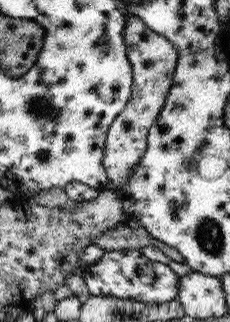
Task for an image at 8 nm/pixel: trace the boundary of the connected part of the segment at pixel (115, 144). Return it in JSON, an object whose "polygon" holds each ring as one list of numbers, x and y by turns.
{"polygon":[[131,16,124,34,135,84,132,100,125,106,125,110,115,117,106,134,104,166,109,180,105,187,113,189,125,186,127,180,131,178,133,168,141,162,141,158,144,158,145,150,148,150,148,134,160,116,169,89,175,81,176,67,180,62,180,53,175,49,175,45,145,26,141,18]]}

